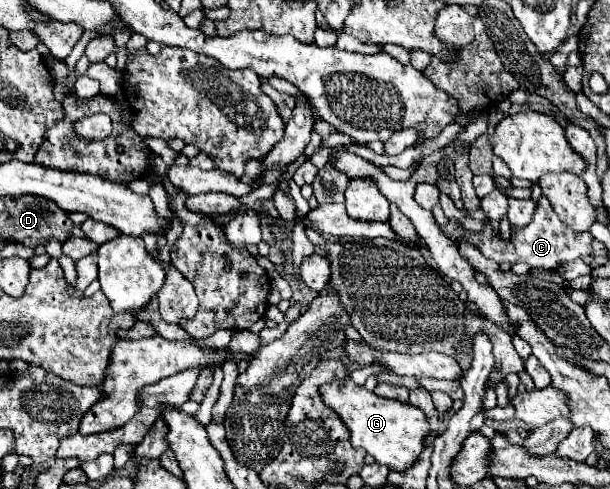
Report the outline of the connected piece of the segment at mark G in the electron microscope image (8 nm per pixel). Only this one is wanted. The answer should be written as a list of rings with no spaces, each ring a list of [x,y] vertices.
[[[350,378],[346,382],[334,380],[330,384],[324,384],[320,388],[320,394],[326,406],[334,406],[334,412],[350,428],[350,444],[354,448],[364,448],[378,464],[384,464],[396,472],[404,472],[418,462],[424,448],[424,440],[430,436],[426,414],[420,408],[394,400],[384,400],[374,392],[356,386]]]

